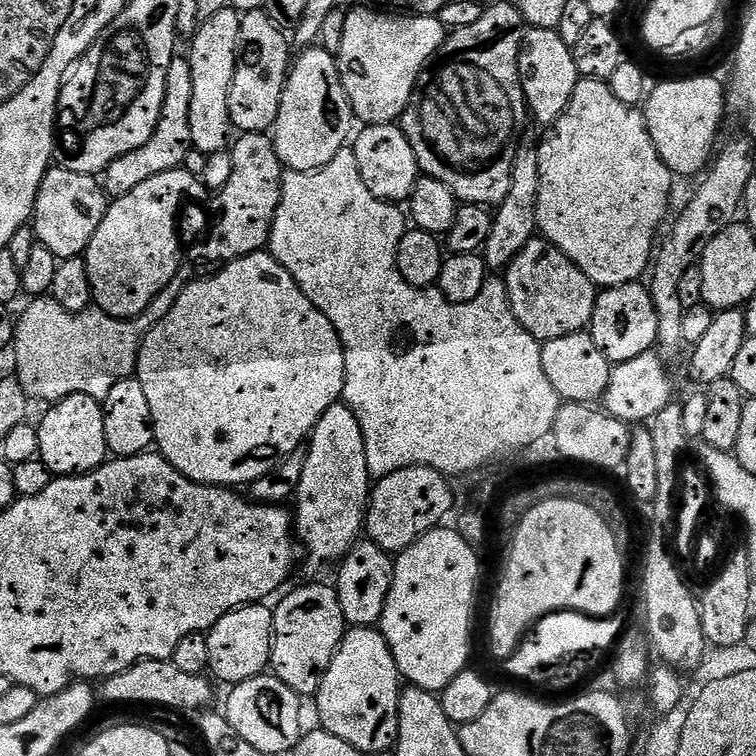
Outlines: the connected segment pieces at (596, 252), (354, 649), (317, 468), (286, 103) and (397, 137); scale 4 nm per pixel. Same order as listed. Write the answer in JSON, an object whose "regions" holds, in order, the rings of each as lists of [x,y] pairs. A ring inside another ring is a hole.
{"regions":[[[[580,79],[576,84],[574,94],[566,106],[566,110],[556,119],[556,123],[547,129],[548,137],[539,141],[540,149],[540,185],[538,186],[538,206],[536,207],[536,226],[539,235],[543,239],[549,240],[554,247],[562,250],[586,278],[596,285],[597,289],[617,288],[623,284],[635,284],[641,279],[640,275],[649,271],[650,265],[654,259],[654,242],[652,239],[656,236],[656,231],[660,228],[660,223],[664,220],[664,215],[668,212],[668,203],[672,200],[672,183],[674,177],[671,170],[662,162],[650,134],[646,130],[644,113],[639,107],[629,106],[618,102],[614,94],[608,88],[607,83],[602,80],[585,80]]],[[[349,627],[344,633],[344,640],[338,646],[334,658],[330,662],[330,670],[322,678],[322,686],[314,697],[316,708],[320,711],[319,723],[330,734],[338,734],[338,738],[350,742],[362,754],[368,752],[391,753],[396,747],[398,738],[398,706],[402,691],[402,677],[394,662],[394,654],[386,642],[386,638],[375,627]]],[[[337,402],[318,418],[306,447],[306,466],[294,497],[294,532],[314,563],[335,565],[357,543],[356,535],[366,524],[370,477],[362,426],[347,404]]],[[[308,46],[301,52],[304,53],[297,60],[295,57],[288,69],[288,81],[284,84],[284,93],[274,129],[276,153],[280,163],[289,172],[318,170],[322,166],[326,166],[326,162],[330,162],[330,158],[334,158],[334,154],[338,154],[338,150],[346,147],[354,132],[352,107],[348,101],[346,90],[342,86],[337,57],[319,46]]],[[[399,123],[370,124],[361,127],[355,133],[351,149],[358,158],[358,170],[362,173],[362,182],[366,182],[374,198],[387,200],[388,203],[395,205],[407,201],[422,173],[418,166],[418,158],[414,158],[414,146],[410,146]]]]}

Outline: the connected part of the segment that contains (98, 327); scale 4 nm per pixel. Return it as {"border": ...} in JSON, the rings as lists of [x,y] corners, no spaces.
{"border":[[[188,262],[181,263],[162,294],[150,302],[142,315],[130,320],[119,320],[95,306],[81,312],[71,312],[58,306],[51,295],[29,299],[24,313],[18,316],[14,324],[14,375],[20,381],[22,390],[33,401],[55,402],[74,394],[86,394],[104,401],[106,394],[110,394],[118,382],[129,379],[135,373],[144,335],[159,320],[166,318],[170,306],[178,302],[178,294],[182,294],[182,290],[186,290],[193,279],[191,266]]]}

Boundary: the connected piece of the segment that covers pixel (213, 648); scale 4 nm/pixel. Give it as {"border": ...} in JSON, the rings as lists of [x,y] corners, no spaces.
{"border":[[[267,603],[245,604],[227,612],[213,628],[208,629],[208,645],[210,646],[210,662],[208,672],[217,681],[235,686],[255,676],[265,675],[272,663],[272,613]]]}

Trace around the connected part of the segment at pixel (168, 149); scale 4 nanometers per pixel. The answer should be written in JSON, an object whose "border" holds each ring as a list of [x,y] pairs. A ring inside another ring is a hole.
{"border":[[[177,54],[172,57],[170,70],[166,70],[166,98],[162,102],[162,114],[150,142],[146,142],[146,146],[138,146],[138,150],[130,150],[130,154],[115,160],[102,174],[104,190],[109,197],[130,194],[134,186],[154,178],[154,174],[166,174],[166,170],[183,168],[186,154],[190,154],[192,149],[190,102],[193,98],[194,77],[190,74],[190,62],[183,55]]]}

